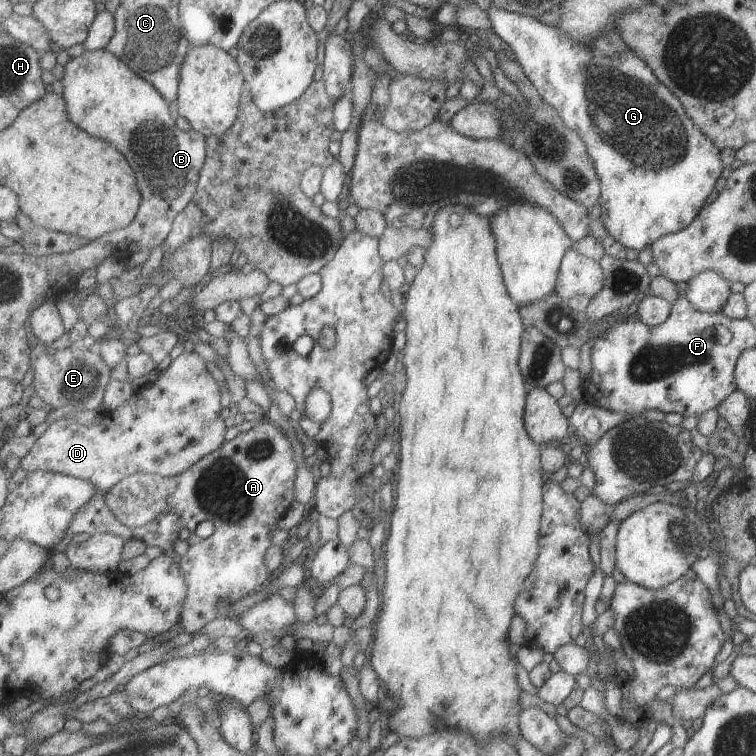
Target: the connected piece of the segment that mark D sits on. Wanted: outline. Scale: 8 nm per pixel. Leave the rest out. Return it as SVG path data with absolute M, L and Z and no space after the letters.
M182 352L166 371L159 372L159 378L152 384L145 385L135 394L118 406L114 411L101 412L101 418L92 425L80 424L72 419L56 419L47 427L45 432L37 439L31 452L21 459L21 467L27 472L47 471L49 473L63 473L72 477L90 480L96 484L95 491L89 494L86 503L81 507L81 512L74 516L70 524L70 532L75 534L113 533L122 536L125 540L141 539L148 546L158 546L164 554L173 556L175 542L179 540L181 530L186 527L185 521L177 513L161 513L155 520L145 526L129 528L125 526L117 515L109 508L108 492L120 480L135 473L155 473L162 477L180 475L188 468L198 463L204 456L215 452L225 440L227 424L221 418L221 390L217 380L211 376L205 358L197 352Z

